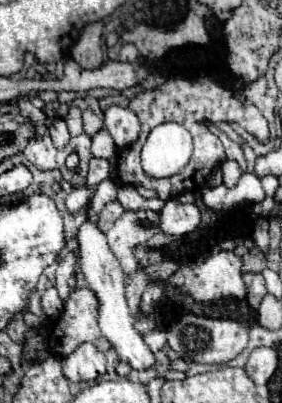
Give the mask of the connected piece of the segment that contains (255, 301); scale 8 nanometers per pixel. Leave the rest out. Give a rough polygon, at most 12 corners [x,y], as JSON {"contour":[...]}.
{"contour":[[256,273],[248,287],[248,299],[254,309],[266,295],[264,277]]}

